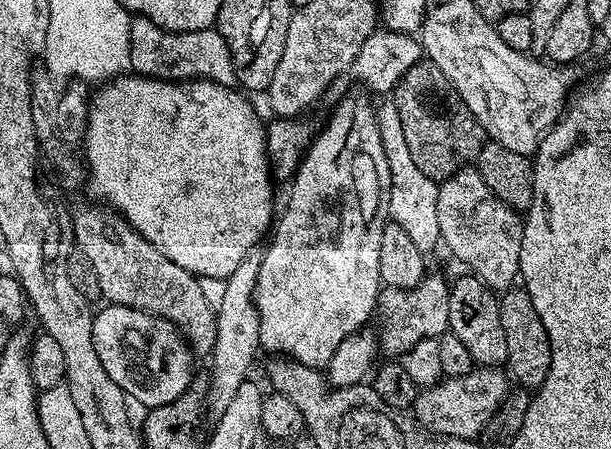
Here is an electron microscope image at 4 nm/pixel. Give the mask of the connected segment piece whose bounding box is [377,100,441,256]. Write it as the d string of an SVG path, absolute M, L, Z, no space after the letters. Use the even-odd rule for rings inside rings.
M388 100L382 106L379 105L377 120L383 149L386 150L386 158L390 165L392 184L391 198L388 200L389 221L405 230L420 253L429 255L430 251L436 246L438 248L441 243L437 212L439 185L415 165L409 143L402 133L402 122L395 101Z

